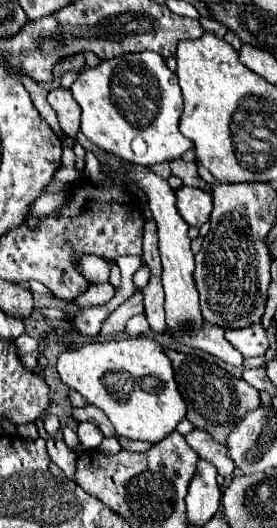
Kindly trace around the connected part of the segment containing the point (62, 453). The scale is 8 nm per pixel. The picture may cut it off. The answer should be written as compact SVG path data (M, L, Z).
M49 437L49 439L47 439L47 451L49 451L49 457L57 463L57 467L61 467L61 471L63 471L69 479L73 479L77 455L65 445L65 441L63 441L63 439L55 439L55 437Z

